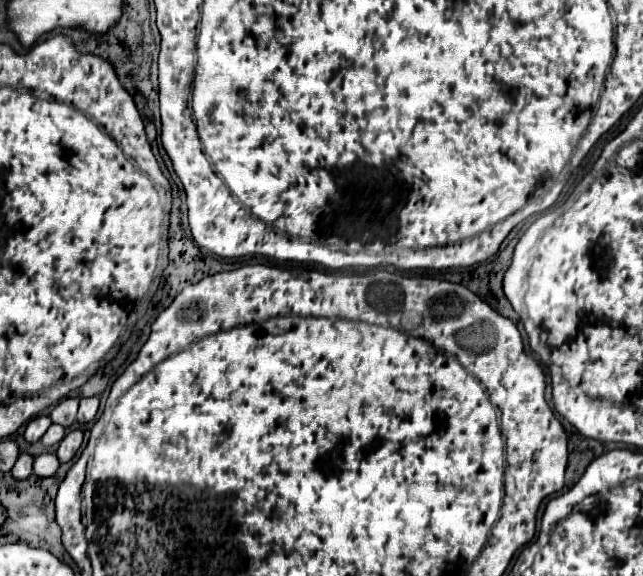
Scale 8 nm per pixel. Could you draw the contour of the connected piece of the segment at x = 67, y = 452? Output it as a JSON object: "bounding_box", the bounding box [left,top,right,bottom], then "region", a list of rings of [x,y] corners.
{"bounding_box":[55,430,83,464],"region":[[[73,430],[73,432],[69,432],[69,434],[61,440],[59,448],[55,450],[59,462],[61,462],[61,464],[69,462],[69,460],[77,454],[77,450],[81,448],[81,442],[83,442],[83,432],[81,432],[81,430]]]}

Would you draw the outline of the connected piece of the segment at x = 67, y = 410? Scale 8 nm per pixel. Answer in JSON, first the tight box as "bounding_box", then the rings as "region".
{"bounding_box":[51,398,79,428],"region":[[[65,398],[65,400],[61,400],[61,402],[53,408],[53,412],[51,412],[51,420],[53,420],[55,424],[61,424],[61,426],[69,428],[69,426],[75,422],[77,404],[79,404],[77,398]]]}

